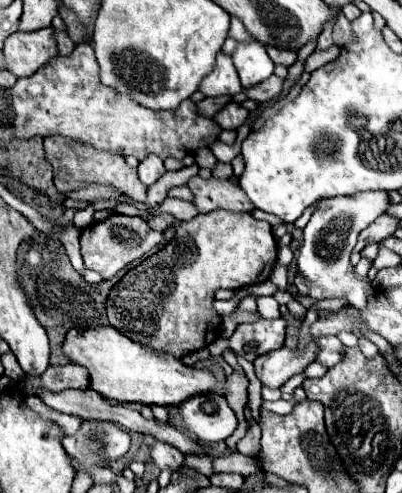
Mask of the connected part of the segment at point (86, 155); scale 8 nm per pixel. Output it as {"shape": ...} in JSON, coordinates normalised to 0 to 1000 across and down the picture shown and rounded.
{"shape":[[[117,278],[107,290],[112,290],[112,314],[132,335],[137,379],[152,391],[211,383],[221,375],[256,375],[256,379],[291,383],[296,391],[321,400],[326,412],[361,412],[366,408],[366,379],[346,367],[341,347],[326,343],[301,314],[241,306],[226,294],[201,294],[201,290],[172,286],[167,278]]]}

